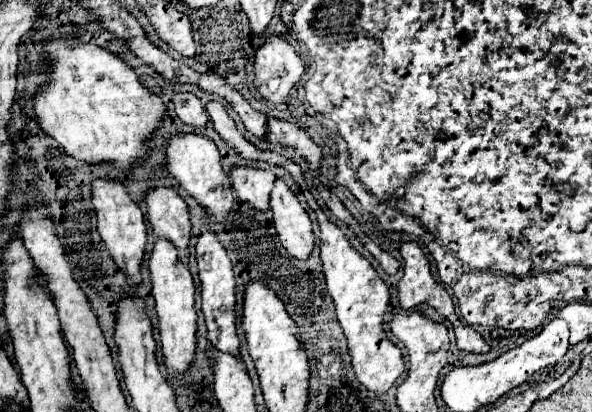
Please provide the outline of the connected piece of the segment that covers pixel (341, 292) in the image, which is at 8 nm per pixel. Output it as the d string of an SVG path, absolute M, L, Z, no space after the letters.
M326 217L326 233L320 235L320 241L322 241L320 255L322 255L322 267L324 267L328 293L334 299L336 317L348 339L356 379L374 393L386 393L396 383L396 379L404 373L402 353L386 337L382 329L382 315L390 301L388 287L378 277L378 273L372 269L370 261L362 259L352 249L350 241L344 237L344 233L334 223L328 221L328 217Z

